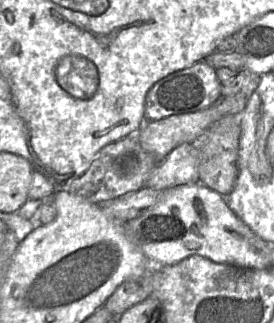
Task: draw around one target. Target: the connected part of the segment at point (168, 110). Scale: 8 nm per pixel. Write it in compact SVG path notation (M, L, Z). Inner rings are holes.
M205 60L198 61L160 79L148 90L145 97L145 121L205 109L221 98L221 89L222 83L217 78L216 70Z

